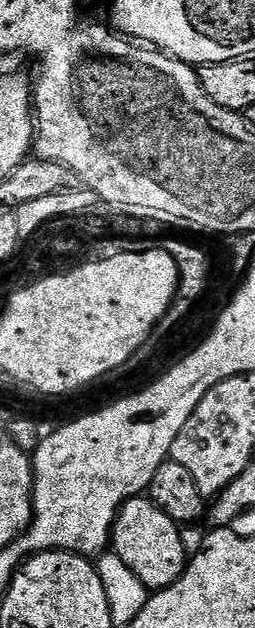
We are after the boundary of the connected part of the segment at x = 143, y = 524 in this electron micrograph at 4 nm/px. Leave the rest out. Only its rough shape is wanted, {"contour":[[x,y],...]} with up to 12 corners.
{"contour":[[150,497],[113,523],[113,552],[148,591],[187,571],[180,523]]}

